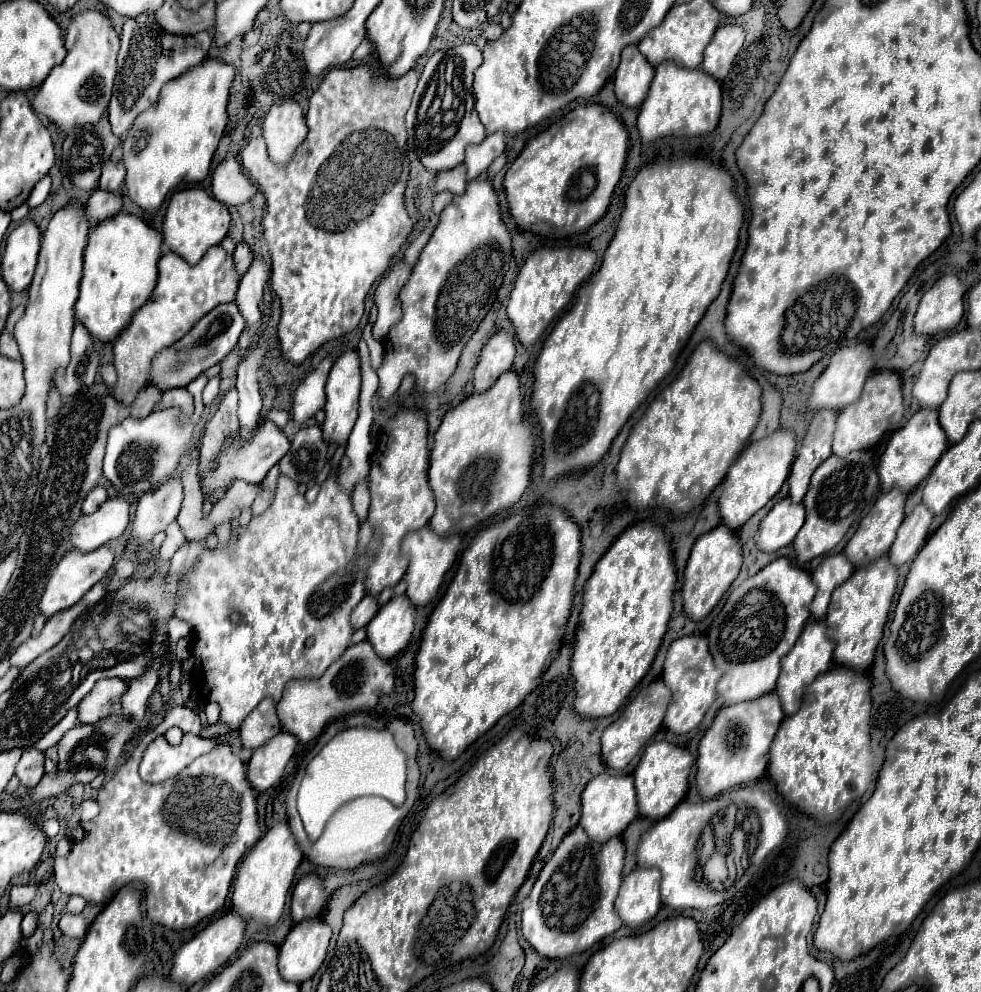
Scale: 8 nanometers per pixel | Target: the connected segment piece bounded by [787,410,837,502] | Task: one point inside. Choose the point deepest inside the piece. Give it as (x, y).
(816, 446)

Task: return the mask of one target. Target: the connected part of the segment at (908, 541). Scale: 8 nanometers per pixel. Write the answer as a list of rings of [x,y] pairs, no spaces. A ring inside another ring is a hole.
[[[917,504],[913,512],[905,516],[903,524],[897,530],[897,538],[889,550],[889,560],[893,566],[911,562],[917,556],[917,552],[927,542],[931,522],[933,522],[933,514],[923,504]]]

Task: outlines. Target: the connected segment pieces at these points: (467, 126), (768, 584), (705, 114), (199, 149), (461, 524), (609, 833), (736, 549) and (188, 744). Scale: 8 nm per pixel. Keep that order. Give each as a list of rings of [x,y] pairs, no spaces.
[[[459,44],[445,52],[435,52],[429,56],[417,90],[413,94],[411,108],[405,116],[409,150],[413,150],[419,162],[433,174],[439,170],[449,170],[463,162],[465,146],[481,144],[485,140],[485,128],[475,114],[473,100],[473,76],[481,64],[481,50],[471,44]]]
[[[777,558],[729,594],[707,634],[709,652],[723,674],[717,684],[717,694],[725,706],[755,700],[775,690],[779,662],[809,620],[809,604],[815,592],[817,586],[805,570],[793,568],[787,558]]]
[[[661,62],[655,68],[649,94],[639,110],[637,130],[643,142],[663,136],[703,136],[715,130],[721,116],[721,84],[703,74],[703,70],[687,70],[675,62]]]
[[[207,58],[199,66],[187,70],[187,74],[181,74],[179,78],[167,82],[155,106],[151,106],[151,110],[145,110],[143,114],[139,114],[139,118],[135,118],[135,126],[131,126],[123,142],[123,162],[127,168],[125,188],[129,198],[145,212],[153,214],[177,186],[187,182],[201,182],[209,174],[211,158],[227,126],[227,102],[233,76],[233,66],[225,64],[219,58]]]
[[[507,370],[487,392],[465,398],[443,416],[429,466],[429,486],[437,500],[431,530],[439,536],[463,532],[519,502],[529,486],[533,452],[535,432],[525,418],[521,382],[515,370]]]
[[[599,774],[595,776],[581,794],[581,826],[587,830],[587,836],[593,842],[607,842],[613,836],[621,836],[627,824],[637,816],[637,798],[635,798],[635,786],[633,776],[613,776],[613,774]]]
[[[719,524],[711,532],[701,534],[691,548],[691,556],[685,568],[685,582],[683,582],[685,614],[695,622],[703,620],[717,606],[723,594],[729,590],[729,586],[733,584],[733,580],[741,570],[741,564],[743,564],[741,542],[733,530],[729,530],[725,524]]]
[[[186,733],[179,746],[171,746],[164,736],[159,736],[145,750],[145,756],[139,766],[139,774],[149,784],[165,782],[181,770],[185,770],[193,760],[203,754],[209,754],[219,738],[203,739],[198,735]]]

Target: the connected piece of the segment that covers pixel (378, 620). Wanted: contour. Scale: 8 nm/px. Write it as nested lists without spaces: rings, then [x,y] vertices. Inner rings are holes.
[[[407,596],[391,598],[375,618],[367,624],[367,640],[373,644],[381,658],[393,658],[399,654],[413,632],[415,608]]]

